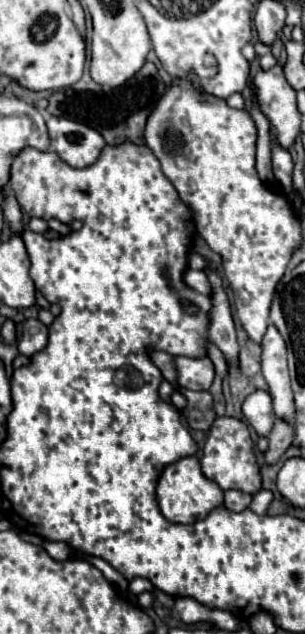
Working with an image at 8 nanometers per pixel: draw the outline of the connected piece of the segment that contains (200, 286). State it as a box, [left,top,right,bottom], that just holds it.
[185,269,213,297]

